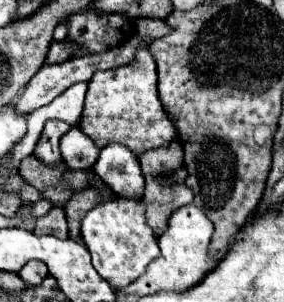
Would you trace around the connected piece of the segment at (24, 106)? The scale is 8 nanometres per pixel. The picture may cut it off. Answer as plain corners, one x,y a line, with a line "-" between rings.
135,35
135,37
131,37
131,41
127,41
123,47
111,49
111,51
107,51
107,53
95,53
95,55
73,57
73,59
69,59
69,61
65,61
65,63
57,63
57,65
45,63
45,65
33,75
33,79
27,83
25,91
17,97
17,101
15,101
15,105
13,105
15,113
27,115
27,113
31,113
31,111
35,111
35,109
39,109
39,107
51,103
57,95
61,95
61,93
63,93
67,87
71,87
73,83
89,81
89,79
93,77
93,73
99,71
99,69
113,69
113,67
119,67
119,65
127,65
127,63
135,57
135,51
137,51
137,47
139,47
141,43
147,43
147,39

